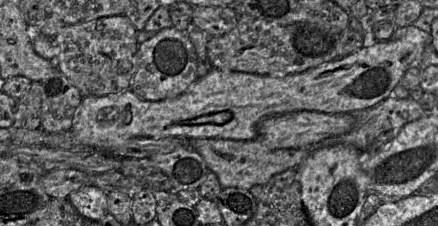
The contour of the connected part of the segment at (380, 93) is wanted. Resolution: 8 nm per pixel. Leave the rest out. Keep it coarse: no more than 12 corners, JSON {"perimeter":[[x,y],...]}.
{"perimeter":[[391,38],[285,76],[212,68],[184,93],[83,96],[96,150],[254,140],[296,111],[356,114],[416,60]]}

